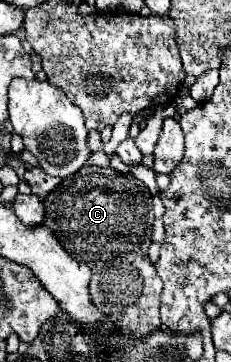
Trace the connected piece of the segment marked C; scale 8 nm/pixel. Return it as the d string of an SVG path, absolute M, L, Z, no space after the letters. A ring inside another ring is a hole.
M84 166L76 176L64 178L64 182L50 192L50 196L44 200L48 222L46 226L56 234L60 244L76 258L84 260L92 268L92 282L90 282L90 294L94 304L108 316L108 322L102 324L102 330L116 326L126 336L146 336L154 330L158 330L160 324L160 292L162 292L162 280L156 274L154 264L148 258L148 246L152 244L152 194L140 180L136 180L132 174L120 174L116 170L98 168L98 166Z

